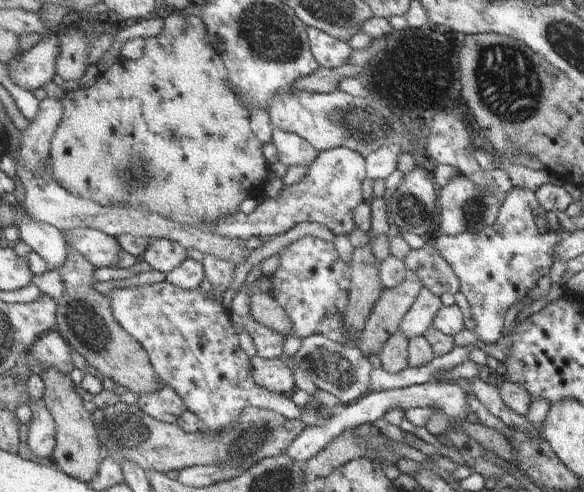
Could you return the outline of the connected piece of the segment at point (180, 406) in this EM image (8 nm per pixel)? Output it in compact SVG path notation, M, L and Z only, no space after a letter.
M164 385L160 391L150 393L150 395L141 395L136 402L148 415L166 422L175 424L187 410L185 400L174 391L173 387Z

